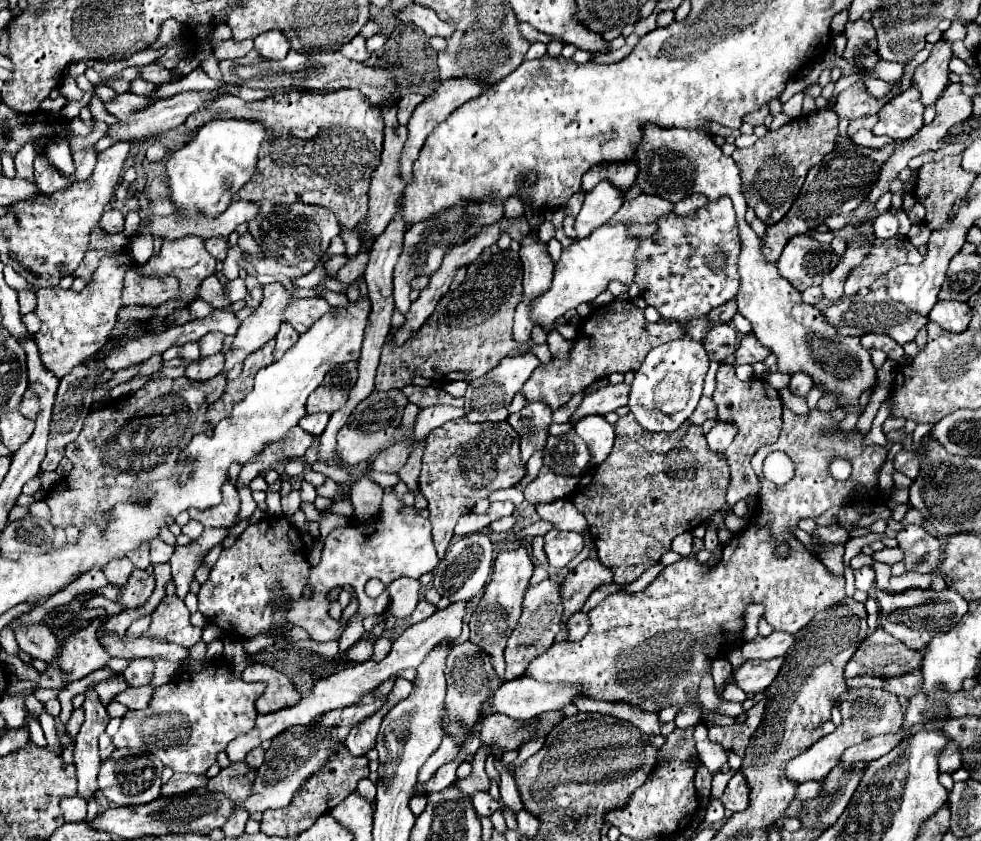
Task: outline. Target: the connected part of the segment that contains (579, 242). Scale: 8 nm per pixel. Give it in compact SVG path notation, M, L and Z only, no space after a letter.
M602 225L590 237L576 239L568 249L562 251L550 289L530 303L530 319L544 331L554 331L556 319L560 319L568 309L576 309L582 303L592 303L602 291L606 291L612 279L618 279L630 287L636 271L634 251L638 243L640 239L626 237L624 225Z

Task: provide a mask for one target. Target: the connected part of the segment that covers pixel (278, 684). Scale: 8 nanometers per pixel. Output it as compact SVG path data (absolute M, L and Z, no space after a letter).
M252 665L242 673L242 679L246 681L266 681L266 693L264 699L256 701L256 711L258 713L274 713L280 711L284 707L292 707L300 701L298 691L294 691L294 687L290 687L290 679L268 667L268 665Z

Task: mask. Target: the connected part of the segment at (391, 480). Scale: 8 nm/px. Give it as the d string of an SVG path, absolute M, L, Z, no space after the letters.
M364 470L363 473L368 473L382 488L393 488L400 481L400 478L396 473L379 473L374 470Z

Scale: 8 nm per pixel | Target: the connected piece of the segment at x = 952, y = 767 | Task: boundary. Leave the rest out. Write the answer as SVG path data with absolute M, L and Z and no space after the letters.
M946 743L946 747L942 747L938 751L940 773L954 773L960 767L962 767L962 761L960 761L960 755L958 755L958 747L954 747L954 743Z

